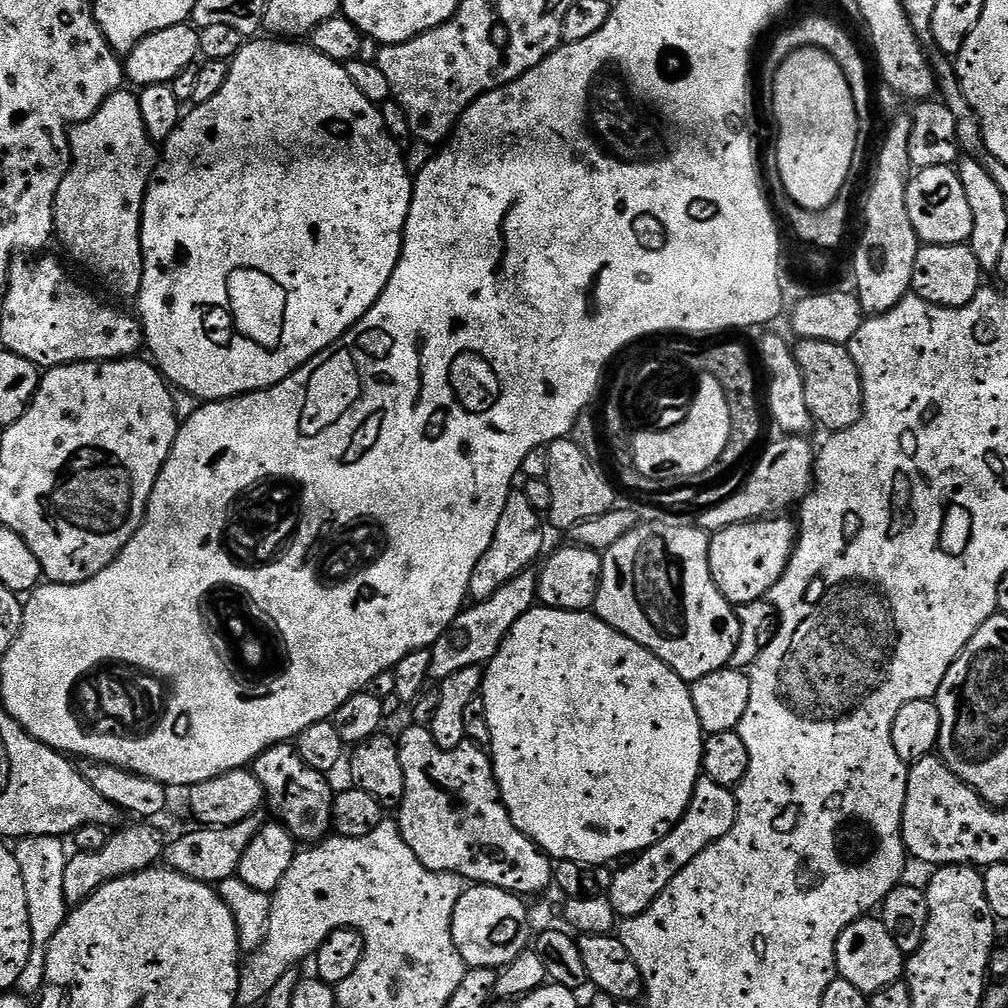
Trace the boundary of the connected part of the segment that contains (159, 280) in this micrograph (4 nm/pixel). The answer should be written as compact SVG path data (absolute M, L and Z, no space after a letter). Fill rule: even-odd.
M256 38L245 43L239 54L228 65L226 86L222 86L222 90L218 90L218 94L214 94L214 98L210 98L210 102L196 104L193 107L193 112L189 116L187 113L181 119L180 125L174 130L174 134L170 134L170 138L163 141L162 151L159 153L152 181L149 182L148 192L144 195L144 214L140 218L140 245L144 255L144 273L142 274L142 286L138 297L138 303L140 303L138 319L144 325L146 348L147 351L152 351L153 357L151 356L151 359L159 368L160 375L168 381L169 385L182 390L190 390L190 394L194 394L201 402L229 400L231 396L244 396L248 392L260 392L263 388L273 388L275 384L282 382L290 374L294 374L306 362L310 362L322 350L326 350L334 342L338 342L338 338L345 336L376 305L378 298L382 298L382 294L400 261L400 252L404 249L404 227L406 226L406 218L410 214L414 176L408 167L405 153L402 151L401 145L393 140L392 135L386 130L384 120L380 117L380 108L371 104L362 94L362 90L358 90L358 86L354 86L354 82L350 82L347 67L326 58L326 54L322 54L317 48L304 42L293 42L288 38L260 39Z

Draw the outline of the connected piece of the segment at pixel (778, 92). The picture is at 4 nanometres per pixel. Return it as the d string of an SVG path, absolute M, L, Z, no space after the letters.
M802 48L782 62L771 84L770 93L772 112L776 115L776 128L780 131L780 141L776 144L776 168L780 171L780 184L795 207L822 212L845 191L844 183L852 172L852 163L856 160L856 143L859 142L862 131L846 74L829 52L824 52L821 48Z

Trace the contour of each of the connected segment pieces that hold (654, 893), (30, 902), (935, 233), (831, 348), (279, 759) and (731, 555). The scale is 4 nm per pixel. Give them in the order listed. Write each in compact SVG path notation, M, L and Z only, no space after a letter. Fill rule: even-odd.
M701 775L694 786L694 794L690 798L688 808L684 812L683 818L676 823L676 828L666 834L654 846L650 846L645 852L639 853L631 862L625 866L621 872L617 871L612 878L612 884L606 890L608 901L614 906L617 917L627 918L642 914L674 882L674 878L702 850L709 848L714 842L718 842L730 830L736 821L736 794L733 789L726 786L718 786L709 776Z
M25 836L15 845L16 861L22 870L22 882L26 886L26 906L30 910L30 938L32 949L22 974L18 974L15 991L25 998L32 998L44 987L46 978L46 950L50 938L58 934L62 922L69 914L70 906L66 894L62 894L62 878L66 875L69 849L64 849L65 841L58 836Z
M955 167L919 169L908 182L906 210L910 214L916 237L924 244L963 244L972 233L974 218L970 214L966 190Z
M801 339L795 345L796 361L806 382L806 402L817 425L828 428L829 433L841 432L860 420L864 412L864 387L860 371L843 344L825 340Z
M295 743L275 744L253 760L250 770L262 782L267 811L272 811L277 821L297 842L319 842L333 831L332 797L334 788L328 785L325 773L306 766L297 752Z
M786 519L751 520L748 524L723 528L711 537L708 557L712 577L718 590L733 606L765 599L782 578L786 566L792 561L798 539L797 525Z

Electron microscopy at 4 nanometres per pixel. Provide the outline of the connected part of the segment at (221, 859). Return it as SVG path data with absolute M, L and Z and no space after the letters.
M257 814L242 822L234 822L229 828L193 827L193 832L184 832L176 841L169 843L164 849L163 863L173 872L186 878L194 878L203 884L218 886L226 878L237 875L242 862L242 854L246 854L246 846L254 842L258 830L266 823L263 815Z

